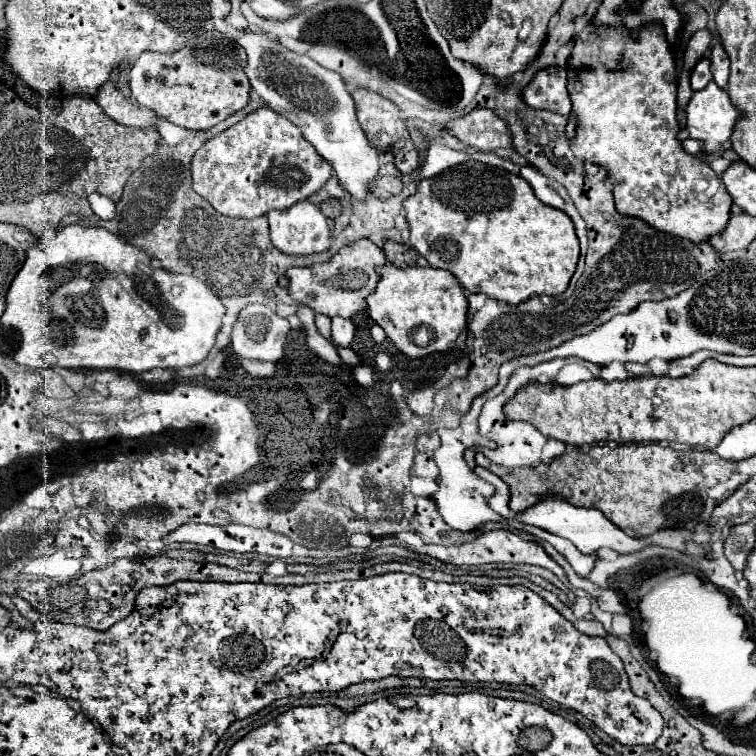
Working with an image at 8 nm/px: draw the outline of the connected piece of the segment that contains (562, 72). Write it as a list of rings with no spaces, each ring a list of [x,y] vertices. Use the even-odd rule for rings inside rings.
[[[568,65],[564,67],[544,67],[534,73],[530,83],[522,89],[520,97],[524,105],[532,109],[546,109],[546,111],[562,111],[562,115],[570,115],[572,105],[570,105],[570,95],[566,89],[568,77],[576,77],[582,69],[570,69]]]

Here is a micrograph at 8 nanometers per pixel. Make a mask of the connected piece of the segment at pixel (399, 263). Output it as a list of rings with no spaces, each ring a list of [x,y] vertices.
[[[384,239],[382,251],[384,251],[386,259],[388,259],[392,265],[396,265],[396,267],[408,267],[408,265],[414,265],[416,259],[418,259],[418,253],[412,251],[408,245],[396,243],[396,241],[390,241],[390,239]]]

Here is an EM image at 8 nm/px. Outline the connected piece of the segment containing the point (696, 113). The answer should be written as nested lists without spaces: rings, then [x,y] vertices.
[[[714,81],[704,91],[694,91],[686,107],[686,131],[698,141],[724,143],[732,135],[738,109]]]

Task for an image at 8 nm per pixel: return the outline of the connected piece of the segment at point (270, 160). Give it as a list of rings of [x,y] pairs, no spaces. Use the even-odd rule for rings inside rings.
[[[268,107],[246,115],[214,139],[206,141],[192,157],[192,187],[218,213],[226,217],[256,219],[272,209],[286,209],[322,189],[332,175],[332,165],[308,145],[300,129]]]

